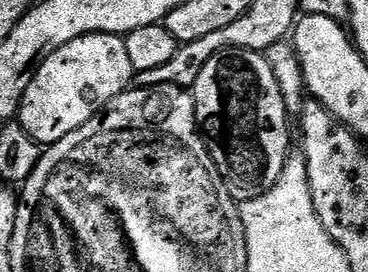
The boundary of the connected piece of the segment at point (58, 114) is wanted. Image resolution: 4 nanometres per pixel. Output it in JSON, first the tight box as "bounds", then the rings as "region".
{"bounds":[18,32,134,144],"region":[[[92,32],[89,36],[74,38],[74,42],[66,42],[66,46],[53,48],[40,61],[39,68],[32,75],[30,86],[26,86],[26,94],[20,103],[18,122],[37,144],[56,144],[62,138],[66,138],[66,134],[78,130],[78,126],[90,122],[90,118],[94,118],[97,112],[118,94],[127,92],[133,80],[134,73],[126,55],[123,36],[111,36],[109,32]]]}

